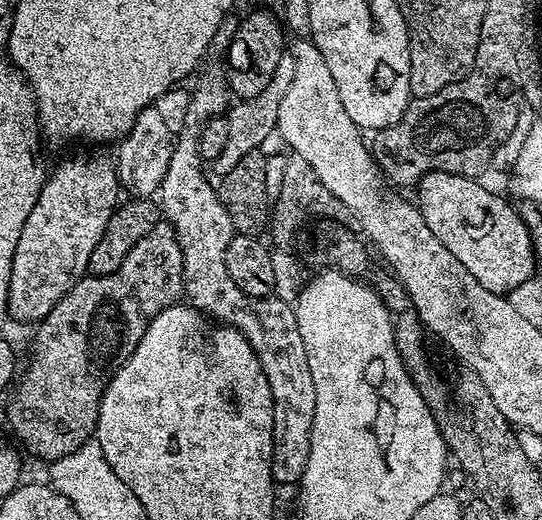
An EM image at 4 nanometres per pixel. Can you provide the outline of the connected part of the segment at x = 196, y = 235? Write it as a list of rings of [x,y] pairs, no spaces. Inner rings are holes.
[[[214,67],[199,74],[198,88],[193,88],[188,105],[188,117],[184,117],[184,125],[178,132],[172,149],[172,161],[168,161],[168,173],[164,173],[160,192],[160,211],[165,222],[172,225],[182,250],[182,289],[189,306],[213,317],[223,324],[235,327],[252,345],[256,357],[260,361],[260,369],[264,369],[264,377],[268,377],[268,389],[272,389],[274,402],[274,436],[272,437],[272,465],[270,476],[275,484],[301,484],[302,474],[308,465],[308,453],[312,449],[312,417],[316,417],[316,385],[312,385],[312,369],[308,369],[308,353],[304,353],[304,337],[300,337],[300,325],[296,325],[296,313],[293,306],[275,297],[262,298],[249,296],[239,289],[225,267],[225,251],[236,234],[232,225],[232,217],[228,217],[228,209],[220,201],[215,184],[206,180],[204,161],[200,157],[200,133],[202,126],[210,119],[225,116],[232,106],[230,85],[226,82],[226,71]]]

